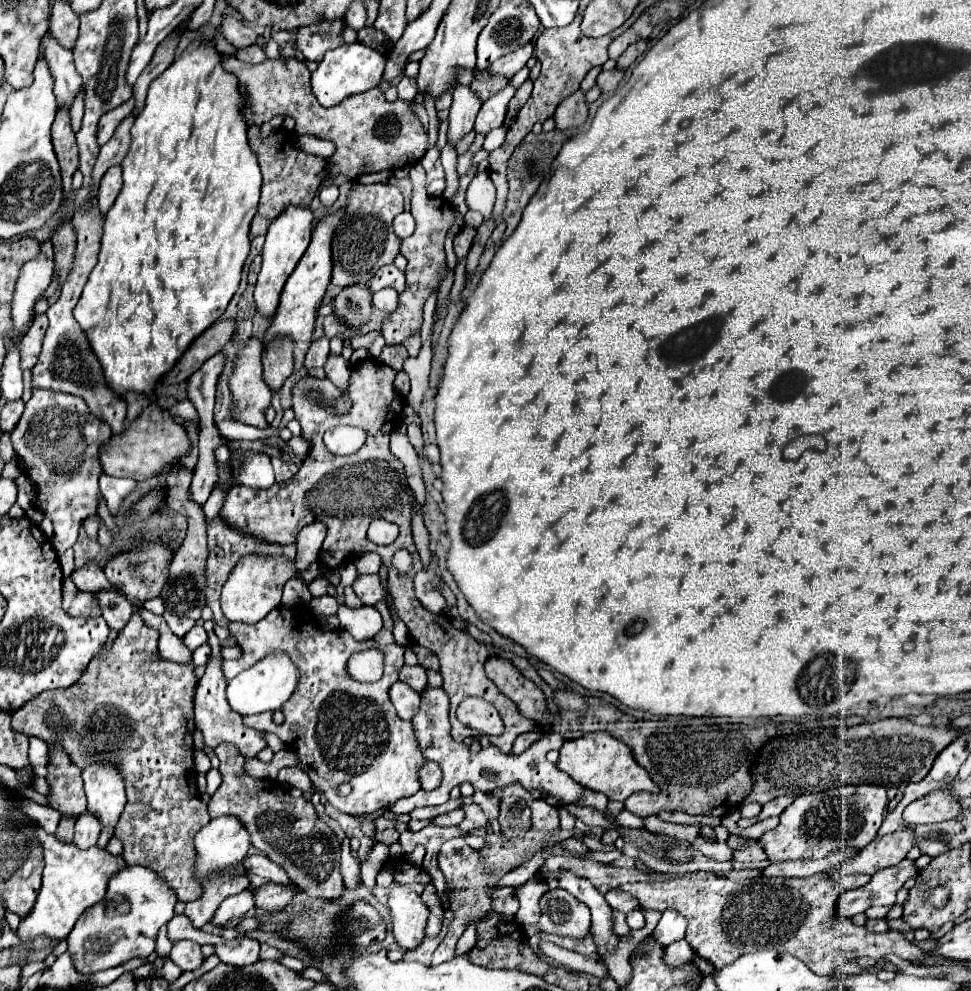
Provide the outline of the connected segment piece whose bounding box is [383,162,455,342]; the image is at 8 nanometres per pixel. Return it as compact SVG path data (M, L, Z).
M417 162L411 166L409 178L413 182L413 196L411 196L411 214L417 222L417 228L411 236L401 240L401 254L409 260L405 276L407 276L407 288L403 294L399 294L399 306L395 312L391 312L383 322L383 336L385 342L405 342L417 330L421 330L423 324L423 306L427 298L437 292L437 288L447 278L447 256L443 242L449 234L449 228L455 224L455 212L451 204L447 204L443 198L429 198L425 194L425 170Z

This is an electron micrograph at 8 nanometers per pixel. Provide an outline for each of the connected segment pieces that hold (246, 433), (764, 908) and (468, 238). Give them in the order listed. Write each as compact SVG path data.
M225 420L215 423L221 434L229 440L259 440L270 438L273 436L280 437L284 441L288 441L293 435L287 428L284 429L260 429L254 426L243 424L239 421Z
M549 856L541 870L551 870L557 874L557 870L567 868L573 870L577 876L589 878L593 886L605 894L611 888L625 890L633 894L641 908L651 908L663 912L665 908L673 908L679 914L687 918L687 942L691 948L713 962L715 970L721 970L729 964L733 964L737 958L749 952L757 950L777 950L777 952L789 952L791 956L799 958L803 964L807 964L813 972L817 974L835 974L845 962L857 958L857 956L871 956L875 960L881 960L887 954L895 954L903 960L909 960L913 964L923 964L923 966L953 966L955 960L947 960L943 956L933 956L919 946L915 946L903 932L899 930L887 930L883 934L869 932L863 926L855 926L851 920L845 920L837 916L837 900L841 896L841 888L835 886L835 880L831 880L827 874L813 874L809 878L769 878L769 876L759 876L755 880L739 880L731 882L725 878L719 878L711 872L689 872L689 874L663 874L663 872L653 872L653 870L639 870L639 868L619 868L613 864L601 864L591 858L583 856Z
M463 226L463 230L455 236L453 248L455 248L457 262L461 262L463 258L467 258L467 252L469 252L469 248L473 244L473 238L475 238L475 228L469 228L469 226Z

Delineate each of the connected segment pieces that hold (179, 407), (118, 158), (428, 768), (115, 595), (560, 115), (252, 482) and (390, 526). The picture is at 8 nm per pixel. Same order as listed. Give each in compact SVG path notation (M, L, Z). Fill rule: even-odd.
M181 400L181 402L177 402L175 406L171 406L169 408L169 414L175 418L175 416L181 416L183 420L193 420L193 418L197 418L197 410L195 410L195 406L189 402L189 400Z
M129 114L117 128L117 132L113 134L113 138L101 146L101 154L97 158L97 164L93 168L93 178L95 178L95 184L93 184L93 190L99 186L99 180L101 176L107 172L107 168L111 168L113 164L121 164L123 158L127 156L129 152L129 146L131 146L131 128L133 128L133 122L135 122L135 116L137 114Z
M427 762L421 768L421 788L423 790L435 790L441 784L441 776L443 776L443 772L441 772L439 764Z
M97 590L95 598L101 604L103 618L115 630L121 630L127 624L129 616L135 612L133 604L119 590Z
M579 90L573 96L569 96L553 114L555 118L555 128L557 130L567 130L567 128L579 128L587 120L587 104L585 104L585 94Z
M245 452L241 454L241 464L239 464L239 482L257 488L257 490L267 490L275 484L273 478L273 466L269 462L267 454L253 454Z
M375 517L367 531L368 538L378 545L392 543L398 534L398 526L381 517Z

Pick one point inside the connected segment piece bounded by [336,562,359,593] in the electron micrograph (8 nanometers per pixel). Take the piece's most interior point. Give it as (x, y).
(348, 573)

